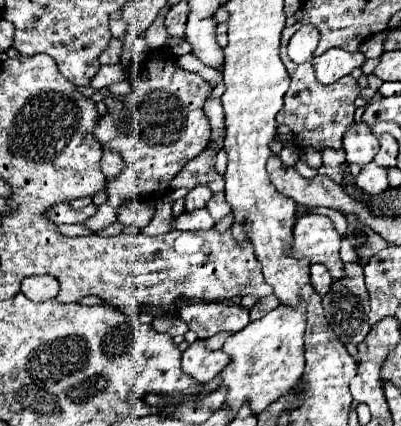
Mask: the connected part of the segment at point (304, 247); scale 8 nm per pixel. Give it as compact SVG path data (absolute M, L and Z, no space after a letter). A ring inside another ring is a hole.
M304 214L296 220L292 230L290 256L308 258L312 264L328 268L332 278L344 276L344 264L338 256L340 234L332 226L330 218L318 214Z

